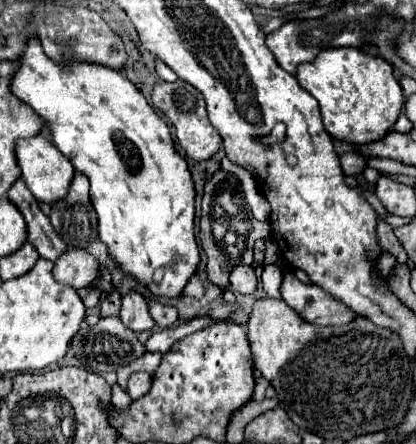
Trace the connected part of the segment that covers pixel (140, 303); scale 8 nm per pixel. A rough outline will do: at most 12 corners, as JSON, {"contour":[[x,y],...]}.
{"contour":[[139,292],[123,298],[121,322],[133,332],[155,326],[147,300]]}

